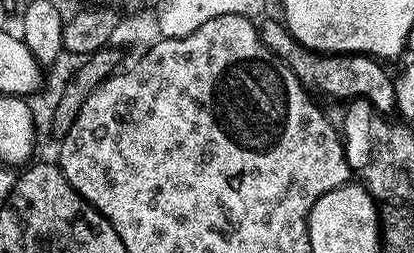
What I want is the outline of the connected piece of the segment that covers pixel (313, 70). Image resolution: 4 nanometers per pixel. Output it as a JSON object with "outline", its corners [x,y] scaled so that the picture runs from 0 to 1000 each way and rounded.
{"outline":[[[633,67],[626,87],[630,150],[640,162],[643,190],[684,253],[693,253],[703,285],[720,292],[727,336],[739,356],[758,375],[778,372],[785,387],[894,403],[932,458],[952,447],[959,399],[949,308],[920,265],[928,257],[913,233],[896,229],[889,213],[758,213],[751,198],[737,198],[732,174],[713,158],[713,142],[703,142],[686,83],[645,67]]]}

